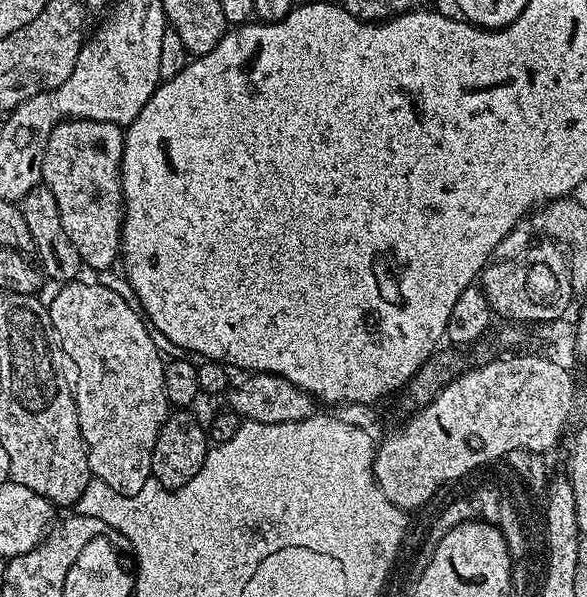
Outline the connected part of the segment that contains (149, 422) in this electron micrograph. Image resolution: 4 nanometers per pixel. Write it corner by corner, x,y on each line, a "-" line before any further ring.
83,282
64,283
49,299
53,329
73,368
77,421
81,425
81,437
87,443
92,476
117,495
135,495
152,478
153,445
157,445
157,433
161,433
161,425
169,414
163,372
165,359
157,345
153,345
152,328
128,300
121,298
110,285

